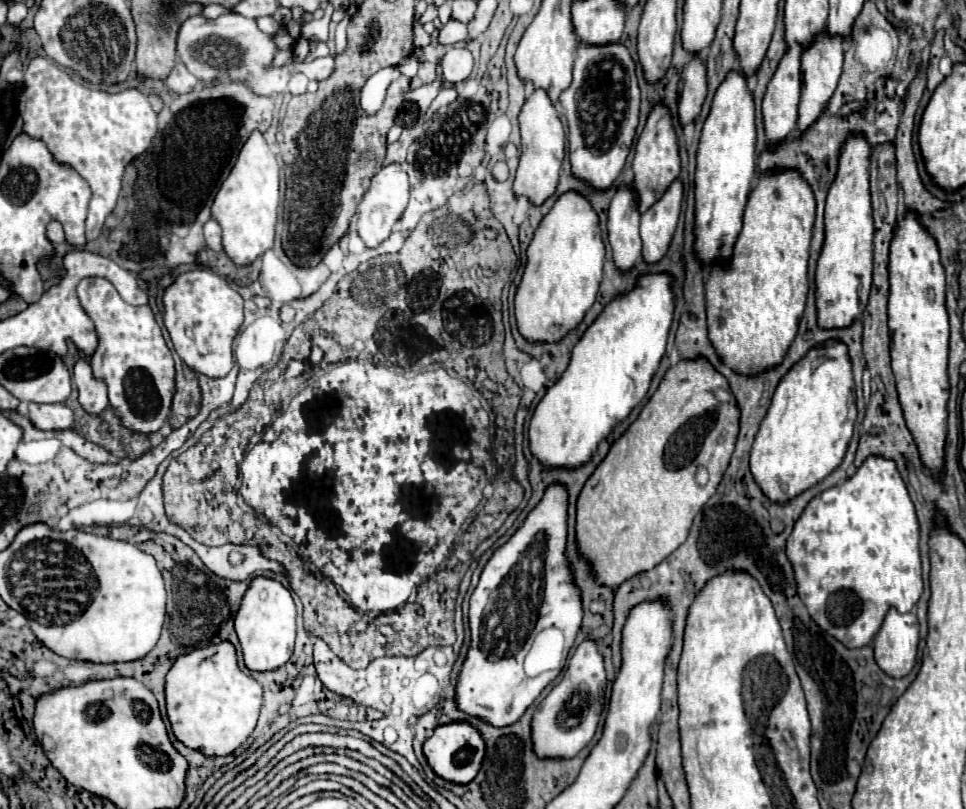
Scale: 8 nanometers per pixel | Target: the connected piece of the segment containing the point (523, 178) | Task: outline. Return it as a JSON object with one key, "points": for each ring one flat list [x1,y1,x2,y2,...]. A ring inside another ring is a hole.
{"points":[[535,90,529,94,523,110,519,114,521,124,521,160,515,174,513,192,517,198,527,198,531,204,541,206,549,196,555,194,559,184,561,162,565,156,565,134,555,112,555,106,547,98,545,90]]}

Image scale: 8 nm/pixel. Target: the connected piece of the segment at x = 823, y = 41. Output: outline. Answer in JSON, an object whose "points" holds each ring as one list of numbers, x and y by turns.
{"points":[[827,32,821,34,813,46,803,52,801,58,801,100,799,100,799,118,797,118,797,134,803,134,807,126,813,126,819,120,819,114,827,110,827,102,831,100,839,76,843,68,843,40,839,36,829,36]]}

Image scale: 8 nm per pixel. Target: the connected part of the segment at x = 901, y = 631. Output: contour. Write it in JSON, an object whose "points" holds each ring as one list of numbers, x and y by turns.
{"points":[[891,608,885,616,881,630,875,636,875,662,879,668,893,676,903,678,915,666,919,644,919,622,915,614,901,614]]}

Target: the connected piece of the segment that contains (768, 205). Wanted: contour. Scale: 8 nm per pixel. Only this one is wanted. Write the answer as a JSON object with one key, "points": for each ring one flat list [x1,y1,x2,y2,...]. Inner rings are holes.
{"points":[[797,172,761,176,749,194,743,230,729,264,715,264,705,284,709,340,739,374,771,370,795,340,807,298,807,260,815,222,815,198]]}

